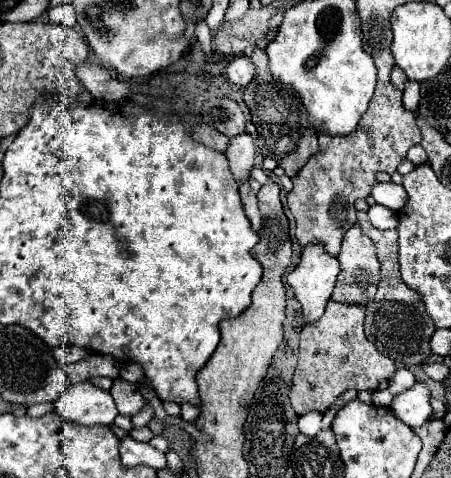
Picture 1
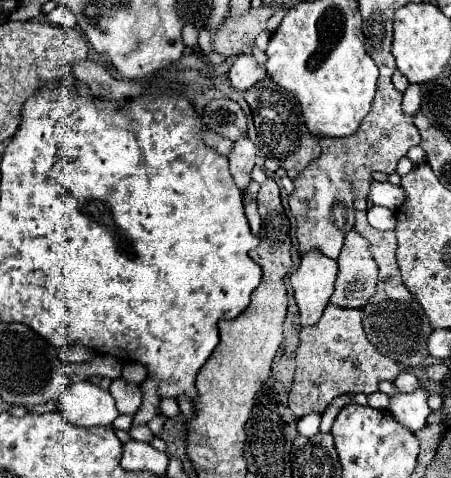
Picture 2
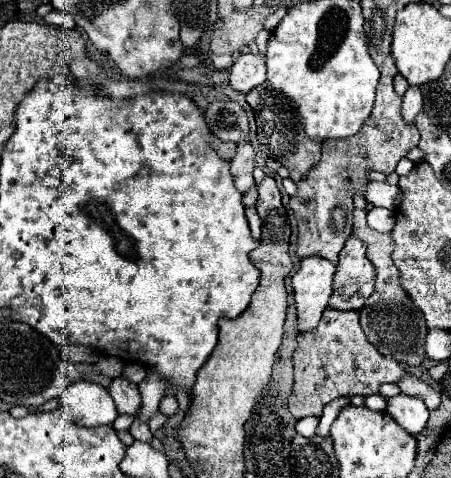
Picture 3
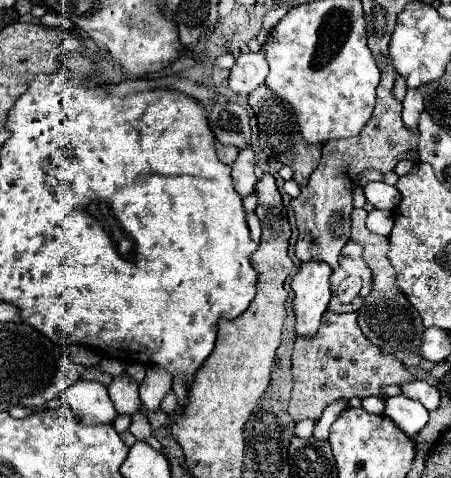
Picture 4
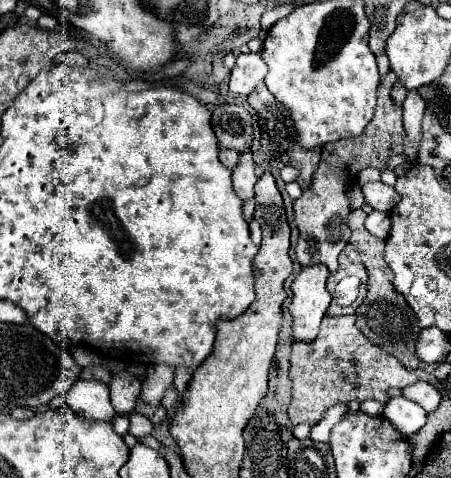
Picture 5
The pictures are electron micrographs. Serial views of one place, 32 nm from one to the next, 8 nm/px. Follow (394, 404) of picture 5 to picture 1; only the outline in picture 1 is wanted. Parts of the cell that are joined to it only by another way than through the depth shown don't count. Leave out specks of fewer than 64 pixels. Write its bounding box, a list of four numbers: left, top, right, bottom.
[390,380,432,428]

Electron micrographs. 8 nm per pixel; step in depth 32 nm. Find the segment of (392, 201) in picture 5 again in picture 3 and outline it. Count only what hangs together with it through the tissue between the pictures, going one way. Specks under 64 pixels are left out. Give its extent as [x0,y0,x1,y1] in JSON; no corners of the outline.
[366,182,404,210]

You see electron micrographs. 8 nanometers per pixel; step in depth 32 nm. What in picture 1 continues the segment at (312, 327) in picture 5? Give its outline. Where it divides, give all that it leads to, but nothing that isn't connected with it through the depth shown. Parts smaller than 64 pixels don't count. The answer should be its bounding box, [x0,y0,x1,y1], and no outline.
[286,242,338,322]

